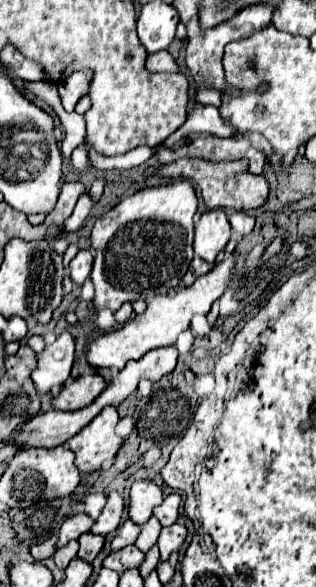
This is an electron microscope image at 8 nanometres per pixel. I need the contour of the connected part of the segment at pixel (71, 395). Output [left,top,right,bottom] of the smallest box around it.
[52,374,108,410]

